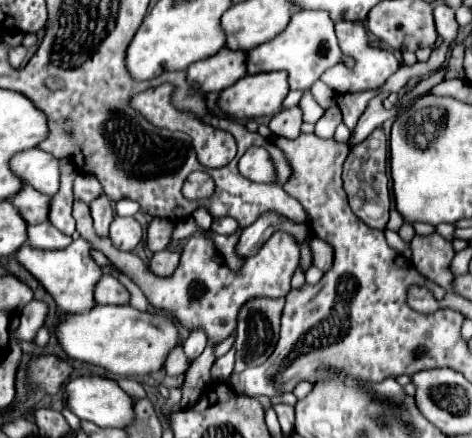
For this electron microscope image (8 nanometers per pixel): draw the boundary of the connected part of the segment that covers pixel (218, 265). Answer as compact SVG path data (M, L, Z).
M74 201L76 219L76 231L88 239L94 241L94 247L98 247L118 269L122 269L124 275L128 275L148 297L148 301L156 309L170 311L172 317L186 325L188 329L204 329L208 335L208 341L224 341L234 329L236 329L236 315L238 309L250 299L250 297L282 297L290 291L290 279L298 269L298 243L290 233L276 231L256 253L254 257L246 259L240 275L232 273L226 263L222 261L222 255L216 251L216 247L206 241L204 235L194 235L188 239L188 243L182 249L182 259L178 269L172 277L158 277L146 269L140 257L134 253L122 253L110 245L110 239L98 239L92 227L90 207L84 201Z

